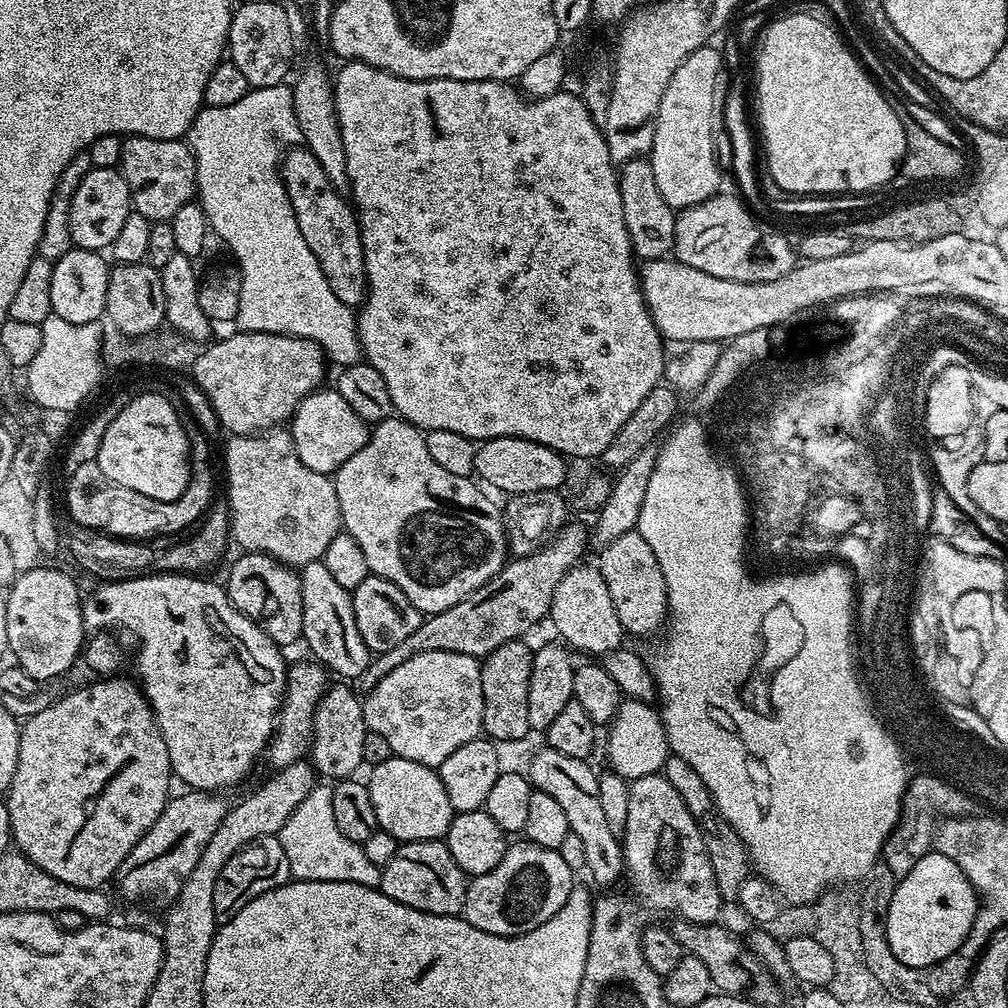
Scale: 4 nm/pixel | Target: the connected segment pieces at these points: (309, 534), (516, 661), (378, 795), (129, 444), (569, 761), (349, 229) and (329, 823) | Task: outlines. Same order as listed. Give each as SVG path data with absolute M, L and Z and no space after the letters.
M277 426L262 432L257 432L255 436L229 435L227 439L228 445L224 448L224 472L228 475L228 497L226 497L226 503L230 513L231 539L235 541L235 543L237 540L237 542L241 544L241 549L243 549L244 552L264 552L268 556L273 556L278 562L287 564L288 567L297 570L315 560L323 560L326 554L326 546L330 546L330 542L342 530L335 483L333 483L325 473L310 470L310 466L306 466L302 462L302 458L298 458L298 450L294 446L294 438L287 427Z
M523 639L511 640L489 656L483 657L480 673L482 674L482 729L485 737L493 741L520 740L533 731L528 717L528 695L530 694L530 674L532 673L533 645L524 644Z
M393 755L369 772L372 773L366 776L366 783L370 790L370 802L374 802L379 831L390 834L397 842L444 840L447 837L454 813L437 769Z
M143 392L122 410L103 430L96 465L118 486L138 490L146 498L162 502L179 501L190 478L188 444L174 407L158 392Z
M544 746L529 762L526 775L532 782L532 787L542 794L550 794L555 798L568 819L568 831L578 834L578 839L586 850L586 872L592 875L592 880L600 890L608 890L611 884L616 884L625 875L624 846L621 837L606 823L606 810L602 810L598 795L600 777L597 769L591 768L588 760L570 758L566 754L558 754L558 750Z
M302 146L293 147L285 153L280 161L280 177L286 186L298 230L302 230L306 246L310 246L314 258L318 258L318 266L322 266L322 274L326 274L330 290L334 290L338 302L347 308L363 305L368 294L368 271L364 265L360 222L353 205L344 204L345 197L337 192L330 178L326 178L312 152Z
M317 783L310 790L310 794L306 794L306 798L302 798L298 810L294 810L294 814L290 814L290 818L286 818L286 826L282 826L282 830L278 834L278 838L282 842L282 850L286 850L286 859L290 861L292 879L317 880L318 882L358 882L362 886L379 888L381 868L374 866L374 862L370 862L370 858L366 858L361 845L350 842L350 838L346 838L346 834L342 834L342 830L338 830L338 821L334 819L332 790L327 783L324 783L325 785L323 783Z

